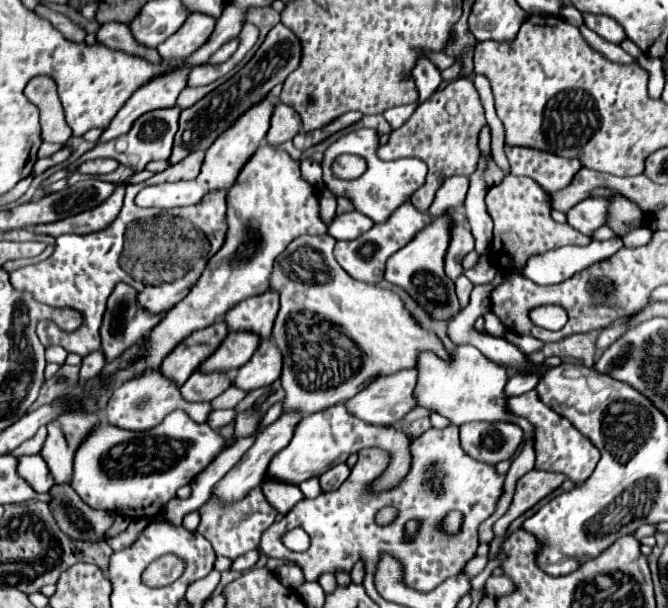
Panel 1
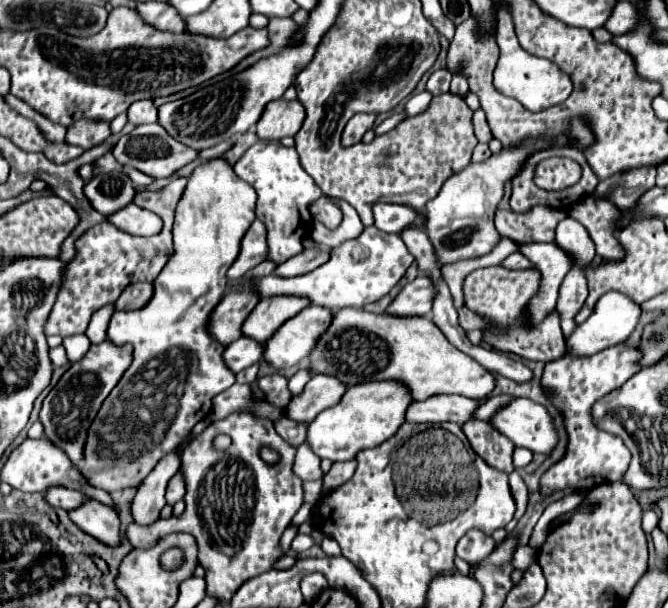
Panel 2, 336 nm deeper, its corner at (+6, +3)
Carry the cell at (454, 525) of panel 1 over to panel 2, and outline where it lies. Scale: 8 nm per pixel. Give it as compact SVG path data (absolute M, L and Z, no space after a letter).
M470 530L456 546L456 556L460 556L470 566L480 564L484 558L490 556L494 550L494 540L486 534L480 534L480 530Z

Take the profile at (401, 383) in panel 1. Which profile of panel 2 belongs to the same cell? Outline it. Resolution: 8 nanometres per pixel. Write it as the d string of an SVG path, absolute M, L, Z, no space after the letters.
M436 394L422 402L414 400L406 410L406 422L456 422L464 424L472 418L472 412L478 408L478 400L464 396L446 396Z

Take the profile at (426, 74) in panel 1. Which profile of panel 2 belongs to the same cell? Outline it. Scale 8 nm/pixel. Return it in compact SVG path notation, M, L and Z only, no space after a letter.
M436 70L428 82L426 82L426 90L432 94L432 96L438 96L438 94L444 94L450 90L450 74L448 70Z

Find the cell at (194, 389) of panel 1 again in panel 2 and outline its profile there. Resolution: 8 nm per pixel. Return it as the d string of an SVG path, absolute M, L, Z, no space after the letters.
M242 336L242 338L238 338L234 344L230 344L230 346L224 348L222 358L224 358L226 366L228 366L234 374L238 374L240 370L244 370L244 368L248 368L248 366L260 362L260 360L262 360L262 350L264 350L262 344L258 344L258 342L248 340L248 338Z

